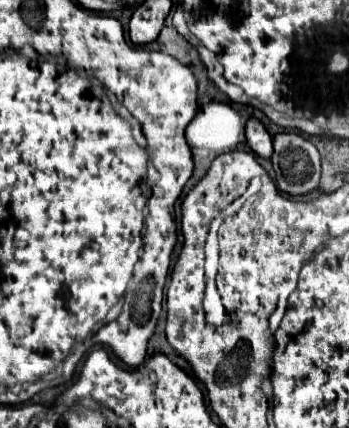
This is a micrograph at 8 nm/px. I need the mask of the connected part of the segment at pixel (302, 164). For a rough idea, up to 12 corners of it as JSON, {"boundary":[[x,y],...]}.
{"boundary":[[300,134],[274,136],[276,186],[304,196],[320,184],[320,154]]}

